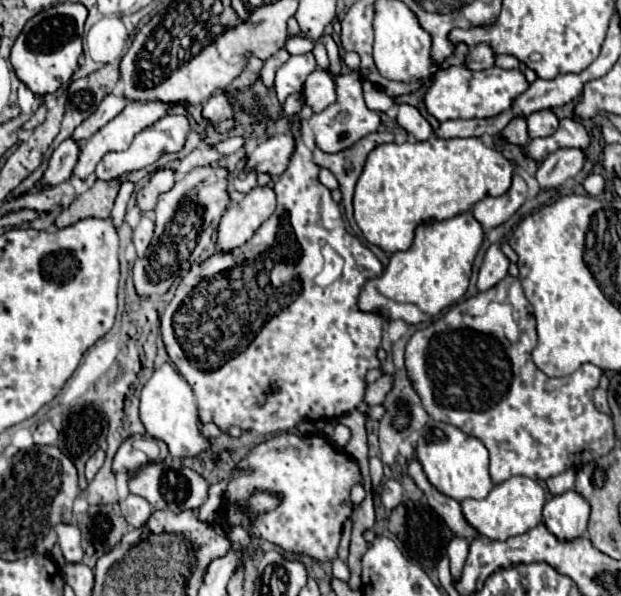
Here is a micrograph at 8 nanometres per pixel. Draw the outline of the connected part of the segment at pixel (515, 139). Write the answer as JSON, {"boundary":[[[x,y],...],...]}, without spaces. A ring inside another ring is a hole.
{"boundary":[[[518,117],[514,121],[510,121],[502,131],[500,137],[504,137],[508,143],[512,145],[524,145],[528,141],[528,129],[526,129],[526,119]]]}

